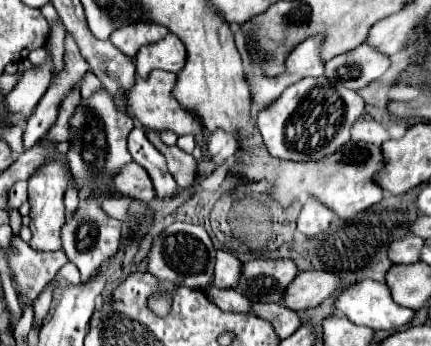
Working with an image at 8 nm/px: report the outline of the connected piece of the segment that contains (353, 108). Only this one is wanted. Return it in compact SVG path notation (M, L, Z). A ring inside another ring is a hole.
M325 75L305 77L285 89L269 109L259 113L257 127L273 157L289 161L317 161L335 153L349 141L349 131L361 117L363 107L365 101L359 93L331 85Z

